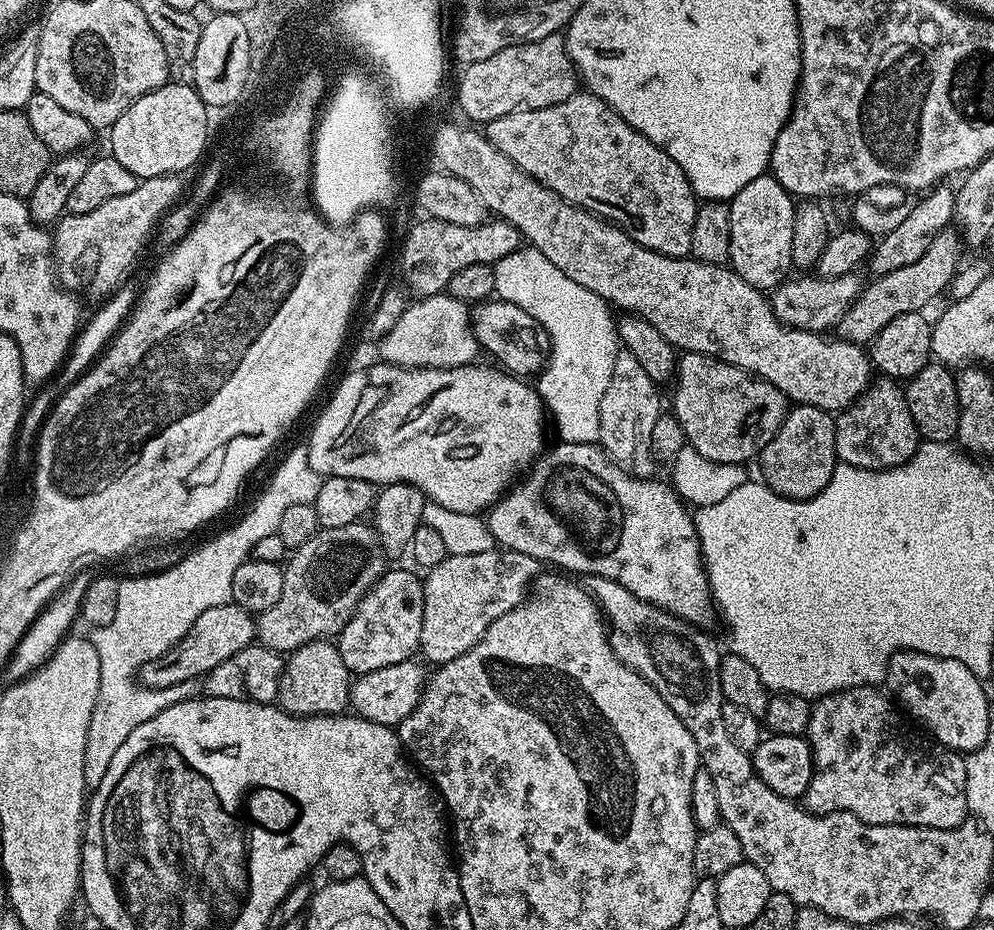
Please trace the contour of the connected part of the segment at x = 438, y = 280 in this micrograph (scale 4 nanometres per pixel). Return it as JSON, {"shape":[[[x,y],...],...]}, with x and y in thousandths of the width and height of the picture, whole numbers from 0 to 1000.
{"shape":[[[434,234],[426,235],[411,247],[406,268],[402,271],[402,284],[406,287],[405,304],[419,320],[447,314],[457,295],[467,286],[478,283],[498,285],[525,262],[523,248],[513,239],[502,234],[491,234],[475,245]]]}

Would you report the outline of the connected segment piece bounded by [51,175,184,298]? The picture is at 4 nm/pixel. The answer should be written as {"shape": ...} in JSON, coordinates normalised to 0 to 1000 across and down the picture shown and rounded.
{"shape":[[[180,188],[160,189],[138,196],[131,209],[103,217],[91,230],[65,230],[56,238],[52,256],[52,278],[56,299],[73,316],[90,314],[108,319],[125,304],[133,283],[141,275],[149,253],[161,241],[163,233],[182,214],[185,198]]]}

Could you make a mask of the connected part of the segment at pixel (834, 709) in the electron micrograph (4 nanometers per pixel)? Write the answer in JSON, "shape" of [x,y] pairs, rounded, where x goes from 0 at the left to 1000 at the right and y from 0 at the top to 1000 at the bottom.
{"shape":[[[881,738],[852,740],[834,748],[826,748],[817,757],[811,788],[813,800],[817,803],[817,835],[807,857],[808,868],[818,875],[857,873],[872,887],[962,890],[971,885],[975,876],[971,814],[951,800],[943,800],[925,786],[916,787],[909,780],[910,771],[902,765],[898,754],[885,743]]]}

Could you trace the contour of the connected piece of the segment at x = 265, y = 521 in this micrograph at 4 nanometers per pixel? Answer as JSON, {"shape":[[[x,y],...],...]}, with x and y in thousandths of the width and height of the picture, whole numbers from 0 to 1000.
{"shape":[[[302,480],[288,487],[274,517],[267,523],[266,530],[234,568],[219,573],[202,589],[195,590],[186,602],[179,603],[174,611],[158,619],[121,624],[115,669],[96,676],[91,684],[95,699],[99,699],[101,745],[91,772],[87,796],[87,848],[96,849],[103,841],[107,827],[111,825],[111,815],[115,815],[119,802],[131,794],[131,785],[143,781],[143,776],[194,747],[192,734],[166,740],[145,739],[138,731],[141,717],[172,699],[193,676],[199,660],[232,646],[235,613],[239,613],[239,609],[243,609],[255,597],[258,584],[269,575],[280,573],[280,561],[284,561],[284,552],[291,544],[314,542],[317,539],[323,515],[312,501],[309,481]]]}

